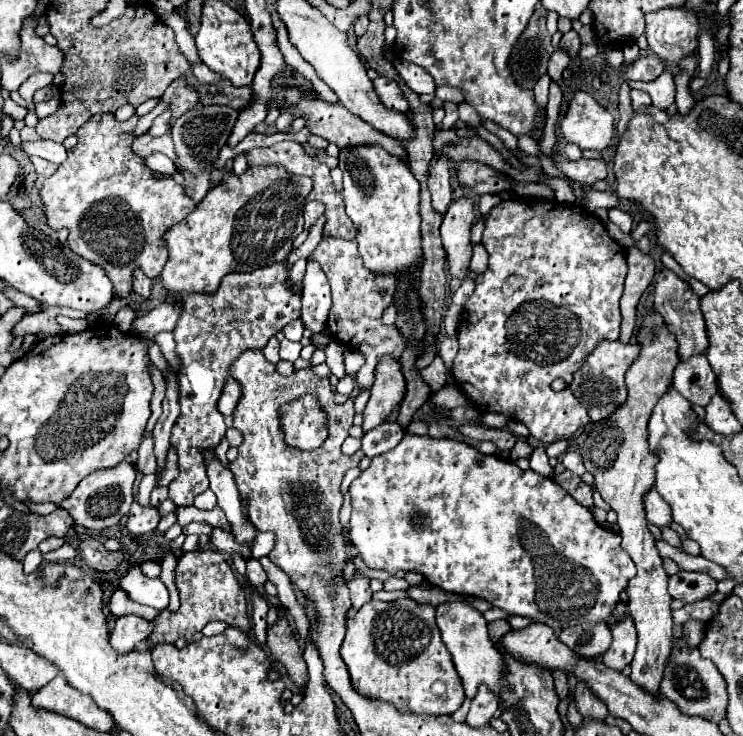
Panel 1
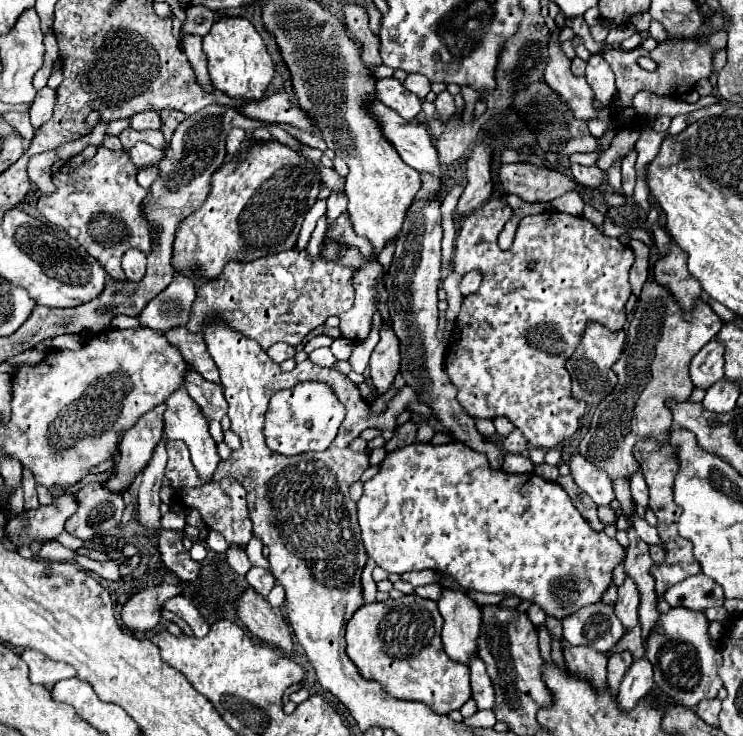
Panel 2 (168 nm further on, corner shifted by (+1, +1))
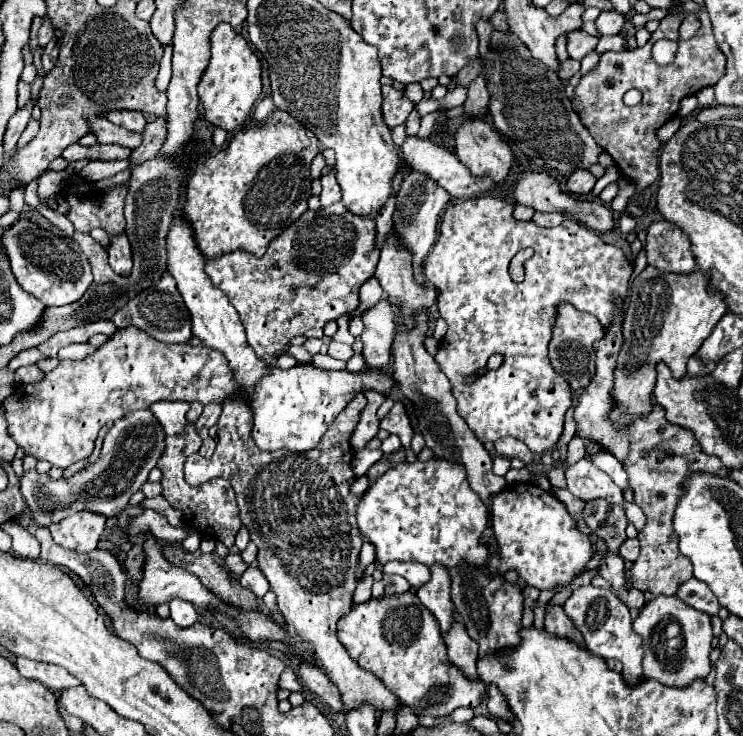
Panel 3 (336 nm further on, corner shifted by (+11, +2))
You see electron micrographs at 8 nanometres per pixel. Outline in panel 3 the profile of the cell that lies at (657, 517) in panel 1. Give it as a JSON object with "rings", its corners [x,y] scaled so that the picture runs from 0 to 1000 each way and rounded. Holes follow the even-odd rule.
{"rings":[[[812,611],[812,614],[798,614],[798,620],[793,620],[793,625],[795,625],[806,639],[812,639],[814,644],[820,644],[822,652],[825,652],[836,666],[847,663],[844,641],[841,641],[838,630],[836,630],[828,620],[822,620],[820,614]]]}

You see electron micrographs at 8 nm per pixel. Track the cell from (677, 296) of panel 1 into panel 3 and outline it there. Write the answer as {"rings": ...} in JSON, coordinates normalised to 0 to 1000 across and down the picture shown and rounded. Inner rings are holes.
{"rings":[[[884,299],[871,310],[868,344],[871,359],[890,370],[930,372],[938,367],[927,323],[922,321],[922,315],[917,315],[911,304],[900,299]]]}

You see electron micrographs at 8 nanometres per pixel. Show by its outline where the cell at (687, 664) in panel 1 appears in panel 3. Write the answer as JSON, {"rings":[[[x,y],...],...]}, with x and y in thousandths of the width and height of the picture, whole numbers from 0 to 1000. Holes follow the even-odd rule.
{"rings":[[[882,810],[879,815],[873,815],[865,823],[863,834],[852,842],[852,856],[857,861],[863,861],[863,867],[865,867],[865,880],[868,880],[865,916],[871,921],[879,921],[895,932],[927,932],[935,921],[949,921],[954,916],[954,910],[957,910],[954,886],[957,886],[957,870],[960,870],[954,834],[925,823],[911,810]]]}

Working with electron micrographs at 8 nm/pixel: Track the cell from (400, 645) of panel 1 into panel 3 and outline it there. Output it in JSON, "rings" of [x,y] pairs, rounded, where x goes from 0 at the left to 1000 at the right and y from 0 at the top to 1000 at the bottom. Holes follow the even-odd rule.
{"rings":[[[553,804],[499,813],[456,842],[456,872],[486,908],[502,913],[561,973],[604,973],[612,962],[642,962],[653,948],[650,924],[631,924],[604,902],[602,880],[583,834]]]}

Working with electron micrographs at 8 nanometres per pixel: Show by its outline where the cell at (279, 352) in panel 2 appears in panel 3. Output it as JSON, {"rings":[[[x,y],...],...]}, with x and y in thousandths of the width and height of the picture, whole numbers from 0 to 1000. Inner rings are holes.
{"rings":[[[389,470],[389,476],[386,476],[400,492],[405,492],[405,495],[413,495],[413,492],[421,492],[421,484],[408,473],[408,470]]]}

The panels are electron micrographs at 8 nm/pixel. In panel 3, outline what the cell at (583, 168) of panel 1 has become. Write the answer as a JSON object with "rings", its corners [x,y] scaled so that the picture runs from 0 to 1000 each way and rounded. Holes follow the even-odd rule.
{"rings":[[[774,231],[766,242],[763,242],[763,250],[760,250],[760,258],[766,264],[793,264],[801,253],[801,239],[790,231]]]}

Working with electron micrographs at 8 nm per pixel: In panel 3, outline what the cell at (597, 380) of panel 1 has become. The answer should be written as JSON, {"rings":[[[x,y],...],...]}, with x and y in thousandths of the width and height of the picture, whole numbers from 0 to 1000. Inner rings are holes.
{"rings":[[[769,413],[750,416],[750,435],[744,440],[744,457],[739,465],[739,489],[747,505],[752,505],[769,524],[769,530],[787,530],[801,508],[801,476],[798,465],[812,457],[809,438],[790,424],[774,421]]]}

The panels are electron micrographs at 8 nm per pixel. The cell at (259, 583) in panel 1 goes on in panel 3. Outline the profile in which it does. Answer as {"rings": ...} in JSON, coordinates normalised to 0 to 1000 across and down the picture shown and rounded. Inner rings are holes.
{"rings":[[[335,769],[335,772],[324,780],[322,791],[324,791],[324,796],[335,799],[346,813],[354,813],[354,810],[362,804],[362,791],[359,791],[359,785],[354,783],[354,777],[351,777],[346,769]]]}

